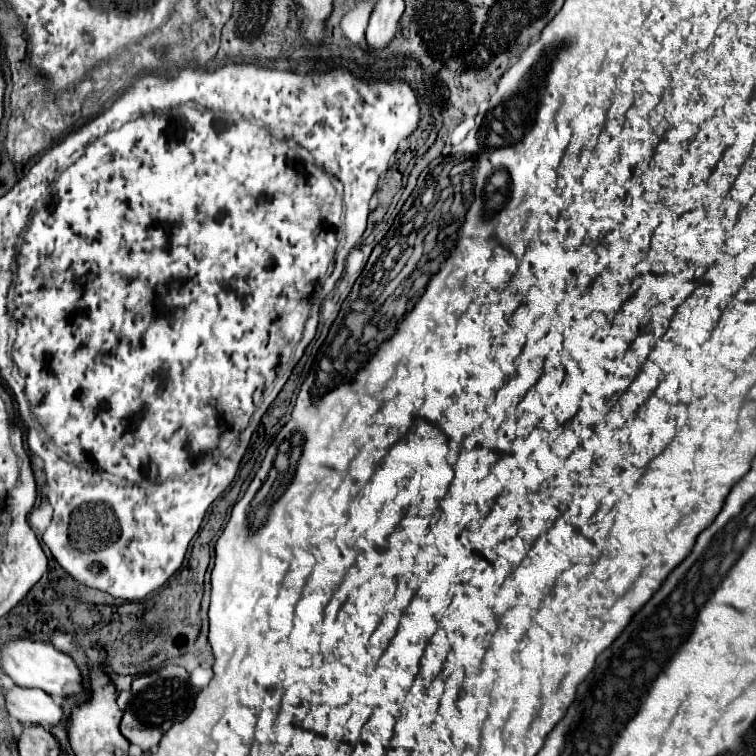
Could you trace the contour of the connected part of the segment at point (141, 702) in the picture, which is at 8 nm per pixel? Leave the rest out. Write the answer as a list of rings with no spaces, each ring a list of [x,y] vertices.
[[[165,665],[159,671],[153,671],[149,675],[141,675],[139,679],[135,679],[131,693],[133,693],[133,697],[121,719],[121,733],[131,743],[139,745],[143,751],[149,751],[151,747],[155,747],[161,741],[161,737],[175,723],[183,721],[191,713],[199,689],[195,685],[191,685],[189,673],[185,671],[185,667]]]

